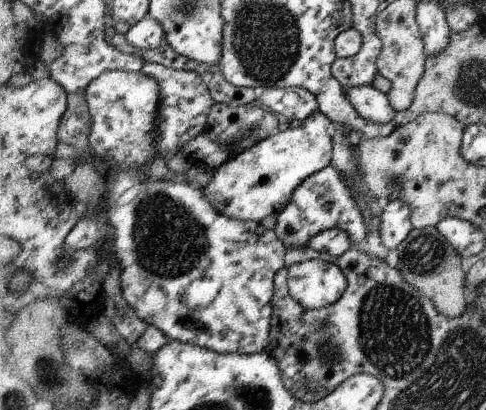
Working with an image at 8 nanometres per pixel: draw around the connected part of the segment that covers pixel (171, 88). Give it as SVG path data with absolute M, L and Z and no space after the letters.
M148 61L143 72L161 83L161 115L157 117L157 148L167 164L170 159L195 138L206 133L209 115L215 104L210 86L203 77L192 70L177 70Z

